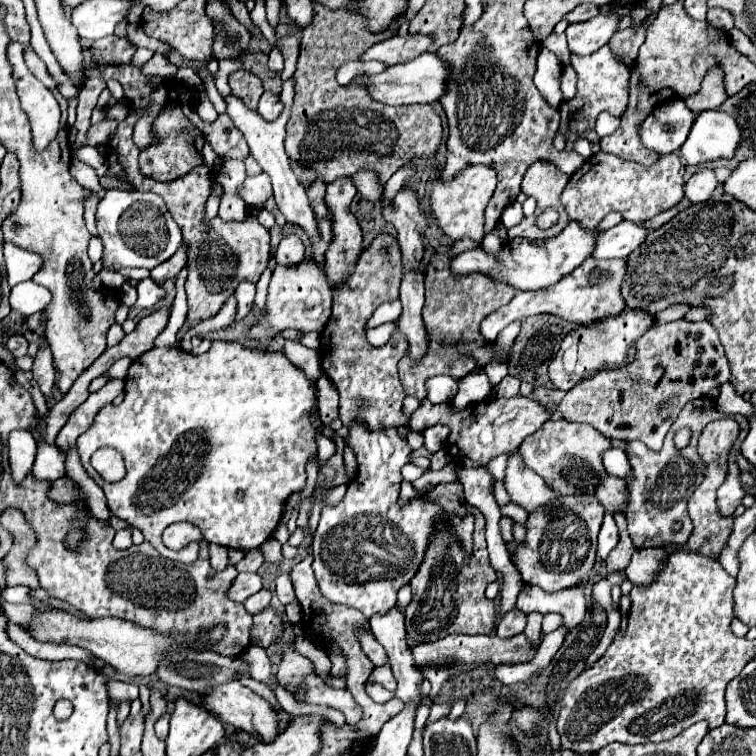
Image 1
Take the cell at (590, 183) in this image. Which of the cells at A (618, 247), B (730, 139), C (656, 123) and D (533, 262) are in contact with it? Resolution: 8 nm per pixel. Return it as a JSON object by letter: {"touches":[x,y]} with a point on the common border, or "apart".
{"A":{"touches":[633,222]},"B":{"touches":[681,159]},"C":{"touches":[669,153]},"D":{"touches":[581,225]}}

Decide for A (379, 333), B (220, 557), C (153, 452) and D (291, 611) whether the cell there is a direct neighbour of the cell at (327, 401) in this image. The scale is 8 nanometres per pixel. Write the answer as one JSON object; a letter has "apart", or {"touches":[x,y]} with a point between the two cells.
{"A":"apart","B":"apart","C":{"touches":[317,393]},"D":"apart"}

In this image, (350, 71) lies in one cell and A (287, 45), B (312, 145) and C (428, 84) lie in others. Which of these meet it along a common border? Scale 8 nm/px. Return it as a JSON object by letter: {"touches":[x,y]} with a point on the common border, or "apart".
{"A":"apart","B":{"touches":[337,71]},"C":{"touches":[374,74]}}

